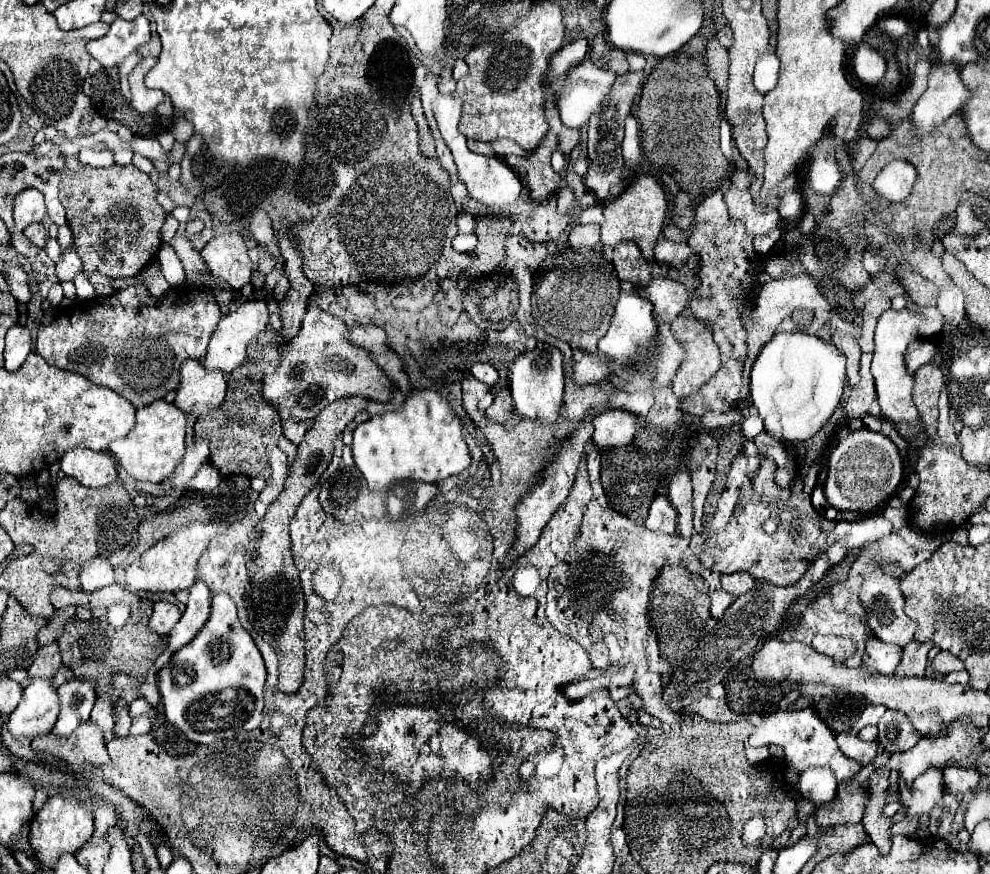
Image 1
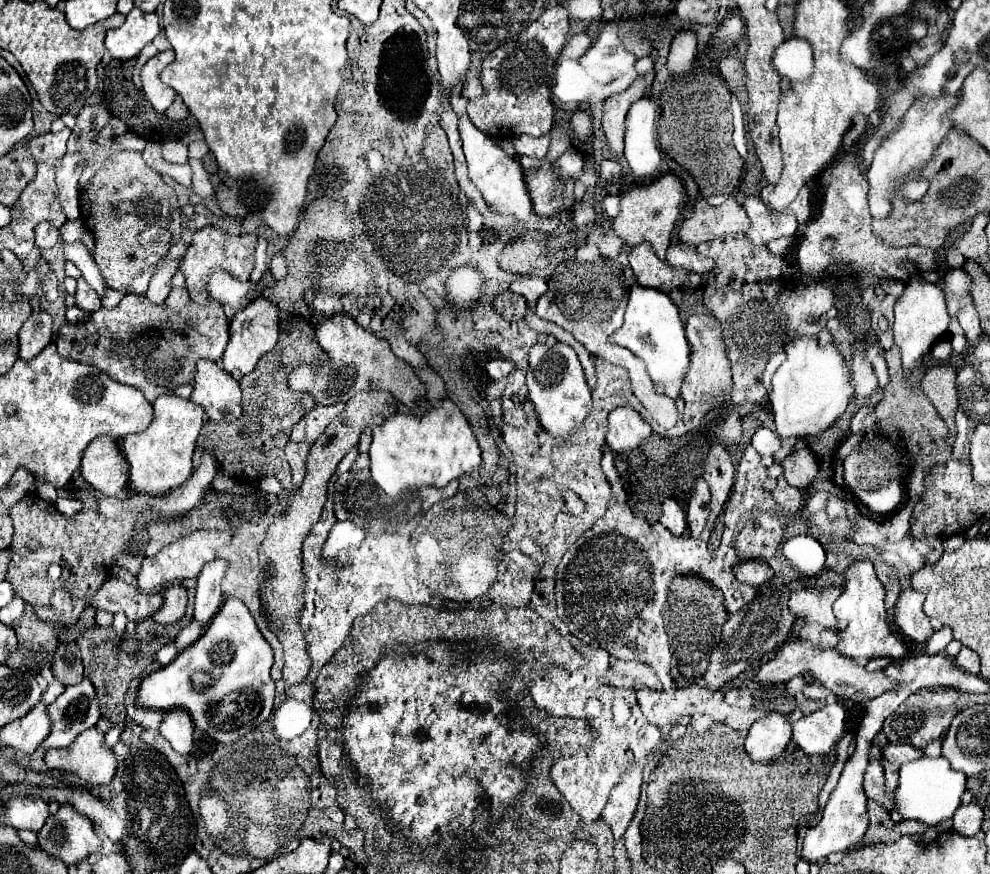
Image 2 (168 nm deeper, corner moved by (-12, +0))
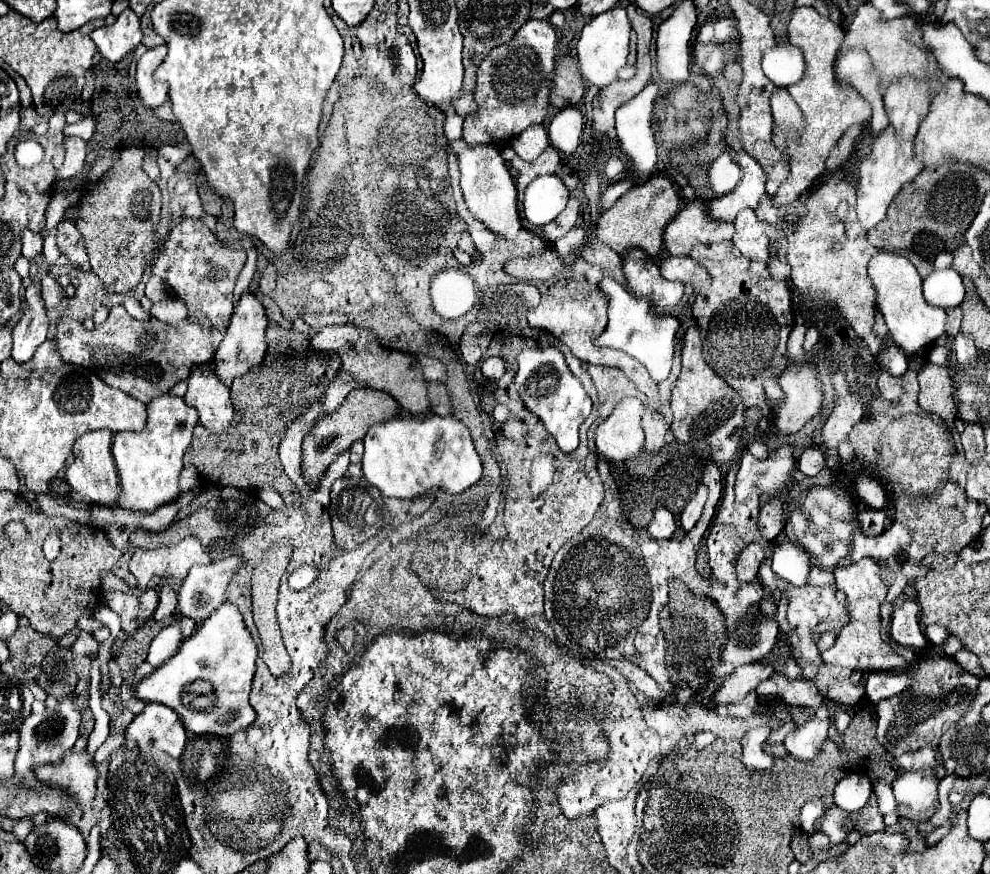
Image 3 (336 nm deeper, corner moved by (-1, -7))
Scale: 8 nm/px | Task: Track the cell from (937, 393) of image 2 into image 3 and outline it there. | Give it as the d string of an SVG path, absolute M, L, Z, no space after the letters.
M927 363L919 375L919 407L927 413L939 415L945 423L955 427L955 403L953 403L953 387L951 377L947 373L947 367L937 367L933 363Z

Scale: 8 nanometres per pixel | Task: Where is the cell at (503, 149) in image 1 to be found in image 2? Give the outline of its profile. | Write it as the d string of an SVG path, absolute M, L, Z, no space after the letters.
M544 134L540 138L532 138L532 136L516 136L514 140L514 148L520 156L530 156L530 158L544 158L548 152L548 144L550 144L550 134Z

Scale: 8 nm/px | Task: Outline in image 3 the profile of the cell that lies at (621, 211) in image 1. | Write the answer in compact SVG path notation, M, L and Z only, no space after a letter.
M651 177L649 181L637 187L631 187L629 193L617 199L613 209L601 215L597 223L597 237L619 255L627 253L627 249L639 247L647 251L651 257L655 257L663 245L665 225L677 215L677 211L679 211L679 197L671 181L665 177Z

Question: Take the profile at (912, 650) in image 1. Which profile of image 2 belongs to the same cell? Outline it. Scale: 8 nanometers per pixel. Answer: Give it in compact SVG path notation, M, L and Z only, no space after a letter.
M940 628L938 632L934 632L928 642L926 642L926 654L940 654L946 650L948 642L952 640L952 628Z

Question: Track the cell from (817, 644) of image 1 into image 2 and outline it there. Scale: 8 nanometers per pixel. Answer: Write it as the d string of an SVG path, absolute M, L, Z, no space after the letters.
M856 560L846 572L846 584L842 596L834 602L840 614L848 614L848 626L840 632L840 644L836 650L848 658L890 658L900 660L908 654L904 642L900 642L886 622L884 608L884 586L878 580L870 560Z

